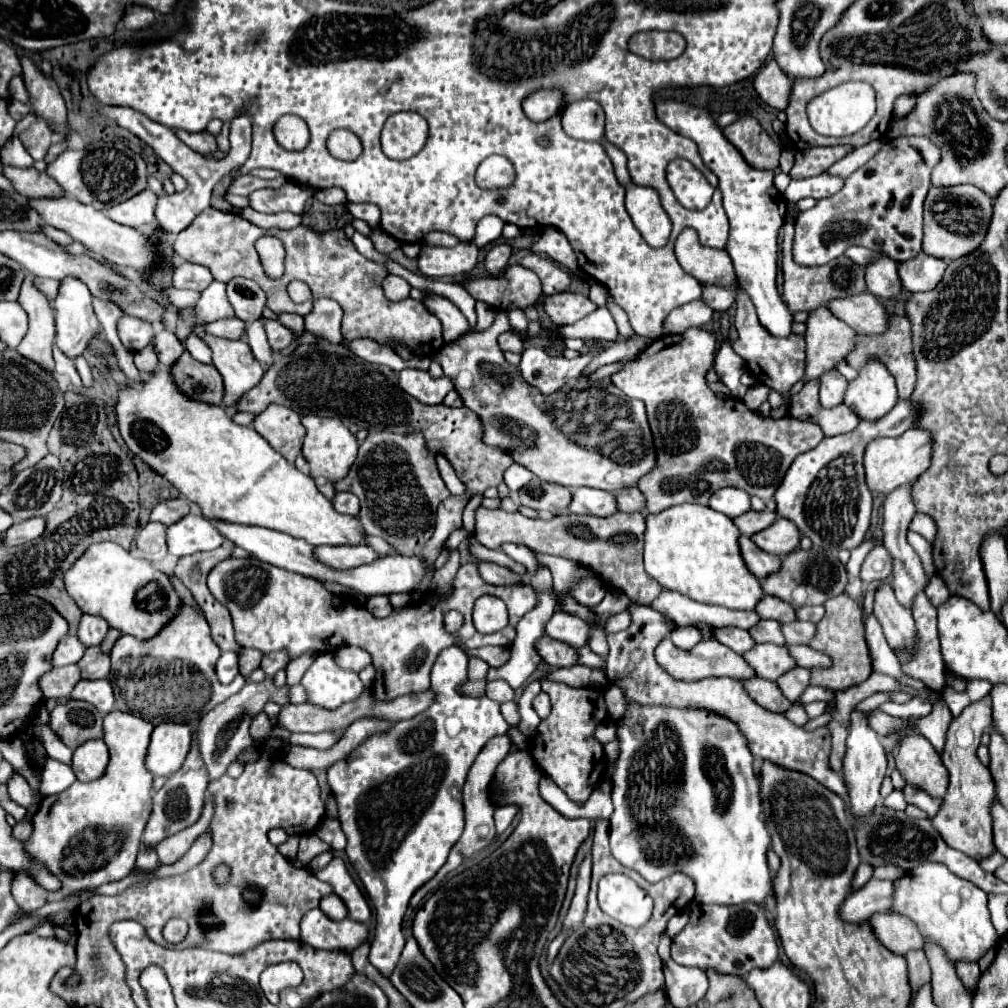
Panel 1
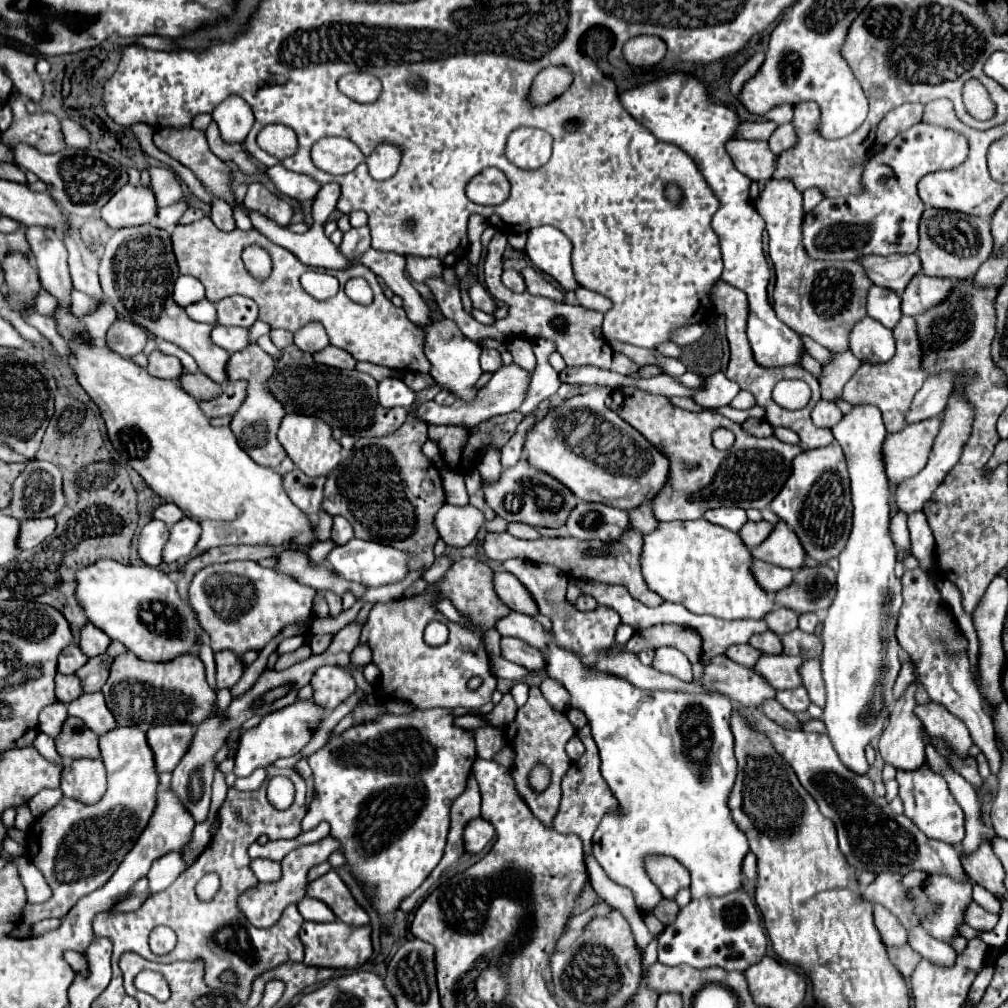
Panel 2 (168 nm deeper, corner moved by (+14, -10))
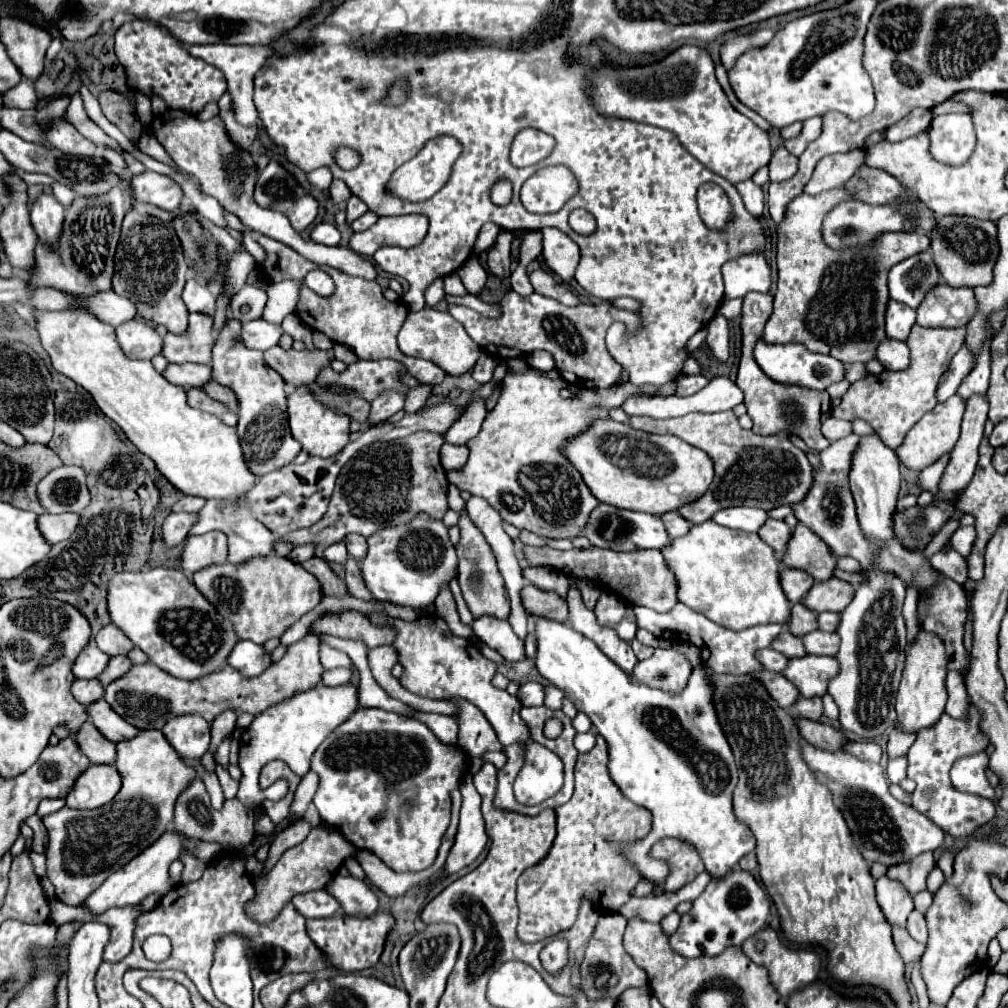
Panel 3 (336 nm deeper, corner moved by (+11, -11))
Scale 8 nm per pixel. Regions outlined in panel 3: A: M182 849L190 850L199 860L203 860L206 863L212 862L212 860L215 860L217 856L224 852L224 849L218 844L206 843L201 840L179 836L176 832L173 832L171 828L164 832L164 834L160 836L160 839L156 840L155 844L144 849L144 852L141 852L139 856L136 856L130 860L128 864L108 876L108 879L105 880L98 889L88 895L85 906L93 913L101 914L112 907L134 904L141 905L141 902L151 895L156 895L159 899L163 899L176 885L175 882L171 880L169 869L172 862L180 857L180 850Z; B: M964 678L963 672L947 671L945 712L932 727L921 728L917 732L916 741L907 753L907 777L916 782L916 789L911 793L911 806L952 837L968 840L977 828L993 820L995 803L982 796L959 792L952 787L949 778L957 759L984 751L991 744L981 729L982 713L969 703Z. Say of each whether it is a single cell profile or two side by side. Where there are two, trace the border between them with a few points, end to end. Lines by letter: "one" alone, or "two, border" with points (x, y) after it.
A: one
B: two, border (969, 703), (963, 717), (953, 717), (945, 712)

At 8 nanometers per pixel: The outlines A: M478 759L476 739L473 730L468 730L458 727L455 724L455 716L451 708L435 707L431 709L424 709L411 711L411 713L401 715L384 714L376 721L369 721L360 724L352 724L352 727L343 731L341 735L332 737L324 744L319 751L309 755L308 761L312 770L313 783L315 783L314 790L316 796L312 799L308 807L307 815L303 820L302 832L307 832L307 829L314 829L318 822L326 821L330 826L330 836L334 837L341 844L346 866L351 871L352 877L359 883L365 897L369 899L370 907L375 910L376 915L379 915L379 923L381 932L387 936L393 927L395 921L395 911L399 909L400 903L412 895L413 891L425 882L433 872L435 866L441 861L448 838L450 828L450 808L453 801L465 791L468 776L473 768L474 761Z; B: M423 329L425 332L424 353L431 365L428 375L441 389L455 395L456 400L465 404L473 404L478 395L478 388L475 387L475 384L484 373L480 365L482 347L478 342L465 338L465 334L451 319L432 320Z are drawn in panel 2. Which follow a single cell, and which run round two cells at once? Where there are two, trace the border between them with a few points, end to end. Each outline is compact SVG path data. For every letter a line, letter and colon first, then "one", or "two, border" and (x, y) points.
A: one
B: one

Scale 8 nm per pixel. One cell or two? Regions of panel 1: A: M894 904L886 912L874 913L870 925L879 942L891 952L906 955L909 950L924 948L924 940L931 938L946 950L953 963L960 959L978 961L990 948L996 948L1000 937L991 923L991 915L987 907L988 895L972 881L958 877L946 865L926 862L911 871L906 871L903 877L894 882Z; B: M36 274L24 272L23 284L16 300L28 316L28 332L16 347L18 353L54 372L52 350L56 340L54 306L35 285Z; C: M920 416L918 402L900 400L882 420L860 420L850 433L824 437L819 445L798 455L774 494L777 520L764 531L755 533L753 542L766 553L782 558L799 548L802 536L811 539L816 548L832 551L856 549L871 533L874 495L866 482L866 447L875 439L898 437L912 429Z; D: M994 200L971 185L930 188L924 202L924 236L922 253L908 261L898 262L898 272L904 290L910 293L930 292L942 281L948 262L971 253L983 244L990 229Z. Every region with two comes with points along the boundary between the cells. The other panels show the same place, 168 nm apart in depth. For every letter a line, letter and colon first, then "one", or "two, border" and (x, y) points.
A: two, border (889, 910), (906, 915), (916, 925), (924, 939)
B: one
C: two, border (778, 518), (786, 517), (792, 520), (802, 535)
D: two, border (922, 252), (935, 256), (948, 261)

